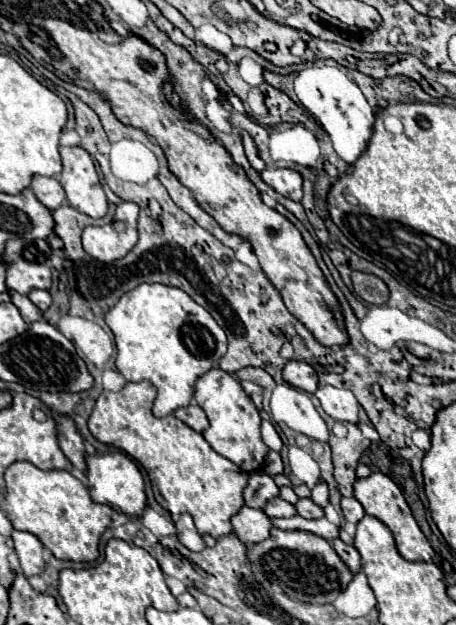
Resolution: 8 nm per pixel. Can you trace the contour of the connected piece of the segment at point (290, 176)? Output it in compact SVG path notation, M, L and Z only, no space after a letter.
M264 169L260 173L260 177L276 193L280 193L292 201L302 199L302 177L300 177L300 173L296 173L292 169Z

